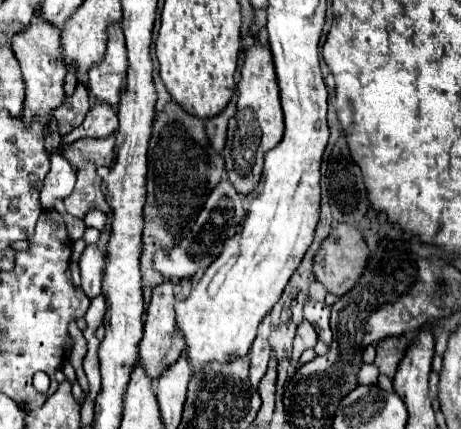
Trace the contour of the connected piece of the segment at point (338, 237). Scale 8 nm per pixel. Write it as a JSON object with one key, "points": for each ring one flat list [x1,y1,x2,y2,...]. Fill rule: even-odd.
{"points":[[340,222,330,230,330,234,320,244,320,250,314,256,314,266,312,268,314,268,316,278,324,284,324,288,330,294,342,296,342,294,346,294,346,290,350,290,350,286,354,286,354,282,358,282,358,278,360,278,360,274,366,266,368,254,370,254,370,250,368,250,368,244,364,242,360,230,354,228,352,224]]}

